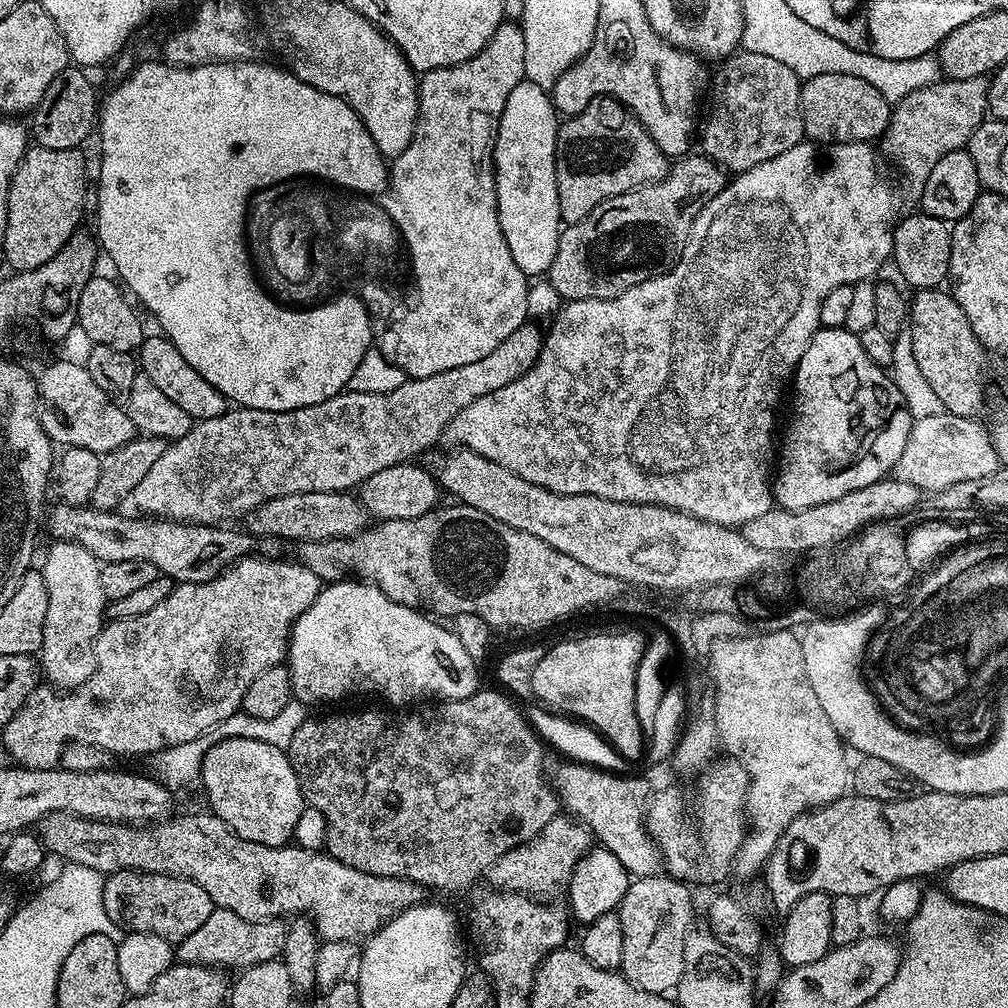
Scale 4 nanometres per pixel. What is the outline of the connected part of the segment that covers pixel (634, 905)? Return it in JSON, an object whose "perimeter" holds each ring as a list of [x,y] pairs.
{"perimeter":[[[671,874],[642,876],[631,881],[622,898],[618,915],[622,922],[622,962],[619,971],[630,983],[647,992],[671,993],[680,985],[684,973],[684,947],[692,921],[692,892],[687,883]]]}

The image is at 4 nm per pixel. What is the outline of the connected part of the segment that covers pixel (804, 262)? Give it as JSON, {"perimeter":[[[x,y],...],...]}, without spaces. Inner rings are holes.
{"perimeter":[[[802,142],[798,146],[786,150],[786,154],[778,154],[778,158],[770,158],[770,162],[762,162],[748,172],[741,172],[735,178],[729,179],[725,183],[724,189],[698,214],[698,218],[688,235],[684,252],[680,255],[679,260],[673,264],[671,272],[663,272],[661,276],[655,276],[652,280],[642,282],[638,286],[630,286],[630,290],[626,290],[621,296],[615,296],[609,300],[586,298],[585,300],[567,301],[561,307],[560,311],[551,317],[550,323],[552,325],[549,326],[548,332],[546,328],[546,335],[543,337],[540,346],[540,356],[534,362],[532,369],[526,374],[522,374],[522,378],[518,378],[514,382],[502,386],[502,390],[494,390],[494,394],[482,394],[482,398],[470,402],[470,406],[463,408],[448,423],[446,429],[447,439],[452,439],[451,443],[453,445],[468,448],[471,452],[482,454],[482,458],[490,458],[490,462],[498,462],[498,466],[506,466],[506,470],[514,470],[514,474],[526,478],[526,482],[534,482],[534,486],[542,486],[546,490],[557,492],[558,494],[590,494],[591,496],[606,498],[607,500],[622,502],[623,504],[658,504],[662,508],[672,508],[676,512],[684,512],[688,516],[693,516],[695,520],[705,520],[710,524],[716,524],[719,528],[739,529],[746,522],[754,522],[754,518],[766,514],[774,506],[774,488],[770,483],[768,459],[771,456],[773,459],[774,456],[772,431],[776,428],[775,408],[780,404],[780,395],[784,392],[784,383],[787,380],[789,383],[793,379],[802,354],[806,354],[806,346],[812,340],[813,334],[821,327],[820,311],[822,310],[822,298],[826,298],[826,294],[830,294],[830,290],[834,290],[843,284],[853,285],[871,281],[873,279],[872,275],[884,263],[889,263],[892,255],[892,229],[898,220],[898,215],[896,216],[896,192],[892,189],[891,182],[882,173],[876,172],[876,152],[872,148],[875,147],[868,142],[830,144],[820,147],[817,147],[812,142]]]}

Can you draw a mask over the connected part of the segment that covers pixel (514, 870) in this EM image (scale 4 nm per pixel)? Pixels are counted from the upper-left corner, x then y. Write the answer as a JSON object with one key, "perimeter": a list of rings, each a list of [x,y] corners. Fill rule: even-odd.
{"perimeter":[[[561,814],[555,816],[546,826],[546,830],[535,836],[528,844],[519,844],[510,850],[498,862],[492,865],[490,877],[491,887],[503,890],[508,894],[519,894],[533,898],[556,898],[563,893],[571,882],[572,869],[578,866],[584,855],[593,847],[594,837],[587,824]]]}

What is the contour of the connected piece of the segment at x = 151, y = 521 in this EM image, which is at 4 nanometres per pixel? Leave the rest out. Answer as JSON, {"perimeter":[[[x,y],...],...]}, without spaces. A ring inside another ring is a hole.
{"perimeter":[[[55,503],[54,508],[51,510],[48,516],[48,532],[52,536],[50,537],[53,541],[72,541],[75,544],[82,545],[84,549],[88,550],[92,557],[94,557],[101,564],[109,564],[110,562],[126,562],[126,561],[142,561],[150,562],[151,565],[157,570],[157,573],[160,573],[163,576],[170,577],[174,582],[184,583],[184,584],[200,584],[202,581],[210,581],[214,577],[220,575],[229,565],[235,563],[238,560],[244,558],[244,556],[251,553],[252,543],[254,543],[253,537],[246,533],[245,531],[239,530],[230,530],[228,526],[219,526],[219,525],[207,525],[207,524],[187,524],[184,521],[169,521],[162,518],[143,518],[140,516],[133,516],[130,518],[128,516],[122,515],[122,512],[117,511],[98,511],[96,508],[91,506],[83,505],[74,505],[74,504],[61,504]]]}

